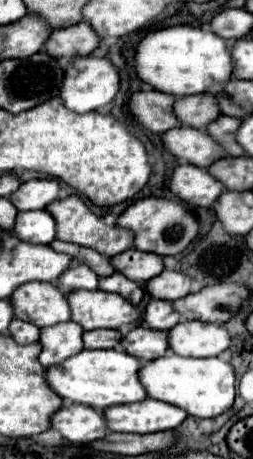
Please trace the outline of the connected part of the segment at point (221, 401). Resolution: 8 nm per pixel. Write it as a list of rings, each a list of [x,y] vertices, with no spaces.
[[[172,354],[142,364],[138,378],[150,398],[174,404],[196,418],[216,418],[234,404],[234,368],[222,358],[182,358]]]

